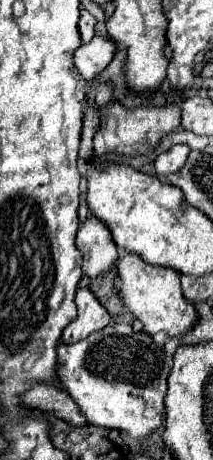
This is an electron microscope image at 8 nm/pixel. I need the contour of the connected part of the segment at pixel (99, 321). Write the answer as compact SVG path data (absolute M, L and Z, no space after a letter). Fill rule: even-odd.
M90 289L76 291L76 307L78 307L76 319L68 323L62 331L64 343L76 343L80 339L86 339L90 333L104 329L112 319L110 313L98 303L98 299L92 295Z

